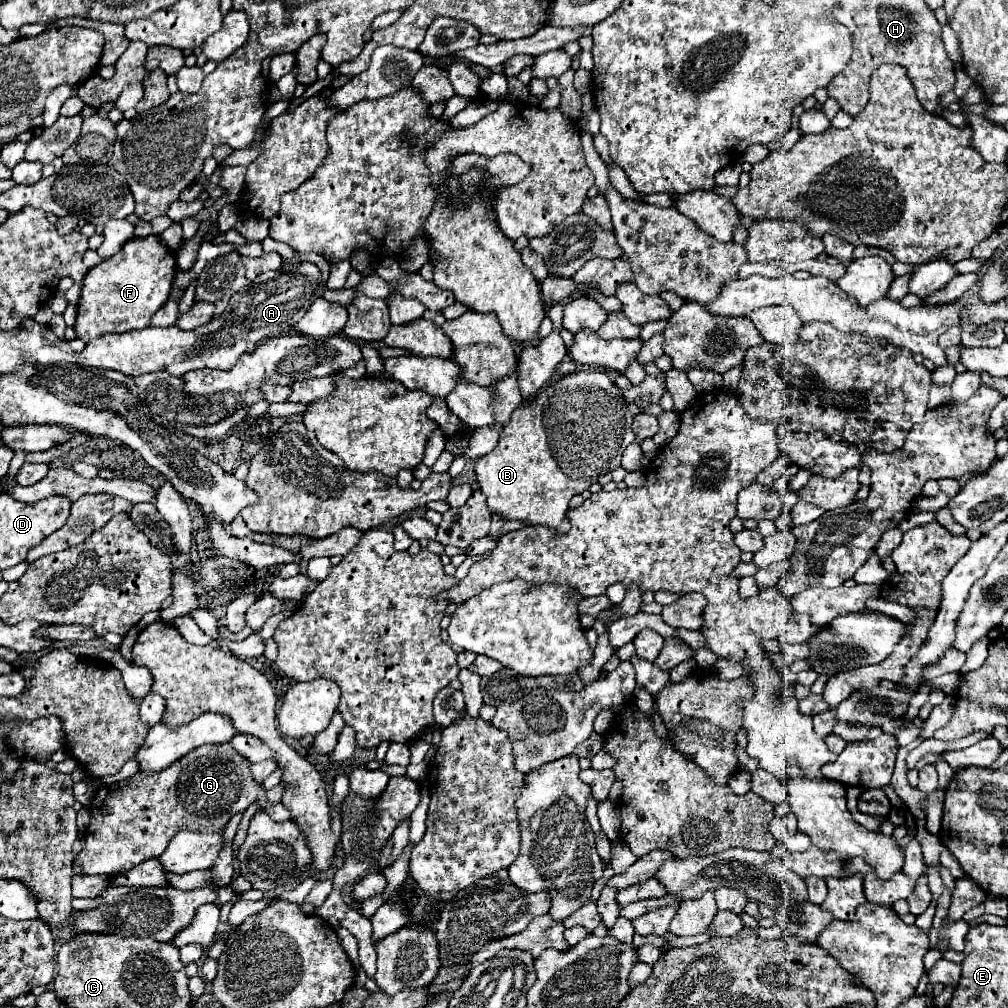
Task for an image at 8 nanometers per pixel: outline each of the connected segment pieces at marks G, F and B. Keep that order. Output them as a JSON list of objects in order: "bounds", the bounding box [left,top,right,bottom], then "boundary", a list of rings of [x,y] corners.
[{"bounds":[74,744,290,874],"boundary":[[[212,744],[192,750],[188,756],[182,756],[172,766],[160,770],[160,772],[138,772],[122,782],[108,784],[96,790],[92,806],[90,806],[90,826],[86,828],[86,844],[84,850],[76,856],[74,864],[84,870],[84,874],[120,874],[124,870],[130,870],[132,866],[138,866],[140,862],[148,858],[160,856],[170,838],[178,830],[192,830],[192,832],[216,832],[222,826],[228,824],[228,820],[240,812],[246,810],[254,800],[260,800],[260,806],[266,808],[266,812],[272,820],[284,822],[290,820],[290,810],[282,803],[266,804],[262,786],[256,786],[256,782],[250,776],[248,762],[236,754],[230,744]]]},{"bounds":[74,236,176,342],"boundary":[[[158,236],[148,238],[132,238],[128,240],[118,254],[108,260],[102,260],[98,266],[90,268],[82,280],[82,294],[78,300],[78,318],[74,324],[74,332],[80,340],[90,342],[106,332],[128,332],[136,328],[150,326],[152,316],[166,304],[172,284],[176,276],[176,258],[174,252],[162,244]]]},{"bounds":[476,372,636,534],"boundary":[[[574,372],[556,382],[548,382],[534,400],[520,404],[512,412],[512,420],[502,430],[498,446],[476,460],[476,480],[480,484],[480,492],[486,496],[490,512],[498,518],[520,520],[526,526],[546,526],[556,534],[568,532],[566,510],[570,498],[574,494],[582,494],[586,488],[596,484],[602,474],[620,466],[624,448],[636,440],[630,426],[632,412],[628,410],[628,402],[606,372]]]}]

